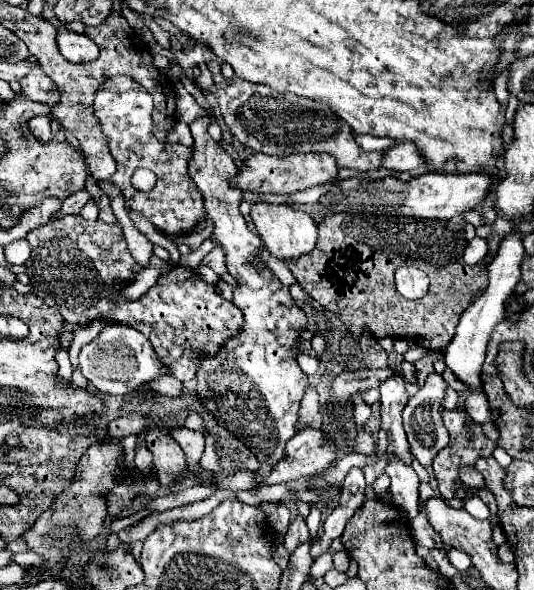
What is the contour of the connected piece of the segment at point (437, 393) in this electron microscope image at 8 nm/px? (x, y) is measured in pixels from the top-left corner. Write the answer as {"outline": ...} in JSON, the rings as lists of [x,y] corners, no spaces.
{"outline":[[[433,372],[429,374],[429,378],[425,378],[423,388],[419,388],[419,392],[407,402],[403,410],[403,424],[407,430],[411,452],[417,456],[417,460],[423,466],[429,466],[435,454],[439,452],[435,450],[433,414],[435,414],[435,408],[441,406],[447,388],[449,384],[445,382],[445,378]]]}

